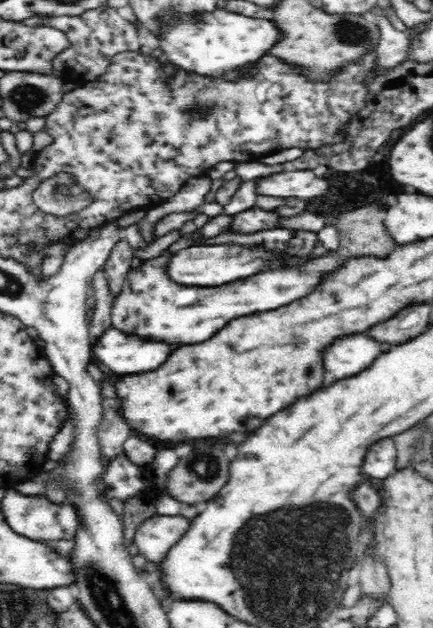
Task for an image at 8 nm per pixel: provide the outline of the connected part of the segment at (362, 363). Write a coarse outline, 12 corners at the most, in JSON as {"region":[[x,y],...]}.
{"region":[[363,333],[321,352],[327,382],[359,375],[381,354]]}

